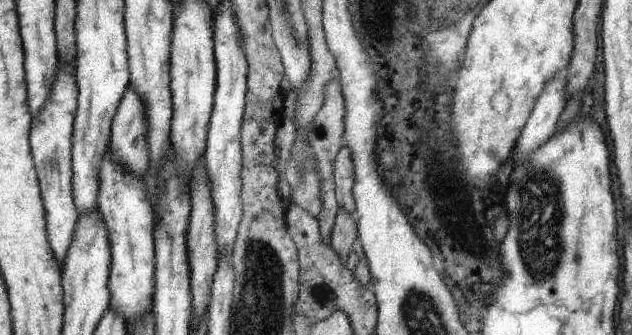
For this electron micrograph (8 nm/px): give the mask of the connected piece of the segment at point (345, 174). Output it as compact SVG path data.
M348 146L340 149L340 152L336 155L333 164L333 179L335 182L335 199L339 204L339 208L350 213L351 217L357 222L359 216L353 197L355 164Z

